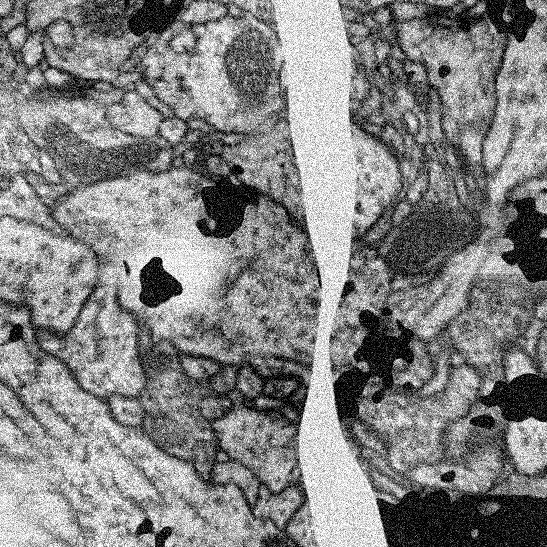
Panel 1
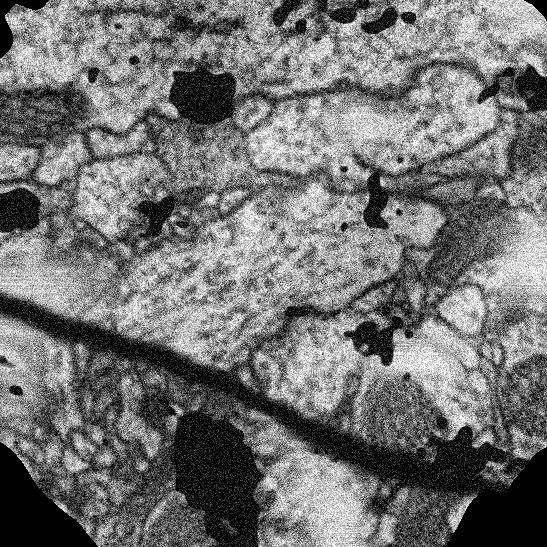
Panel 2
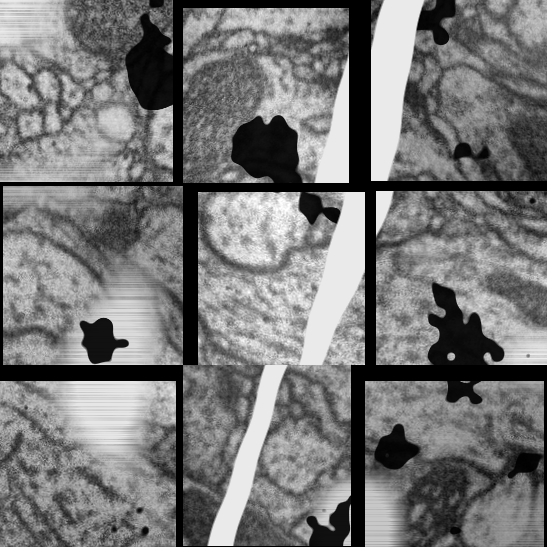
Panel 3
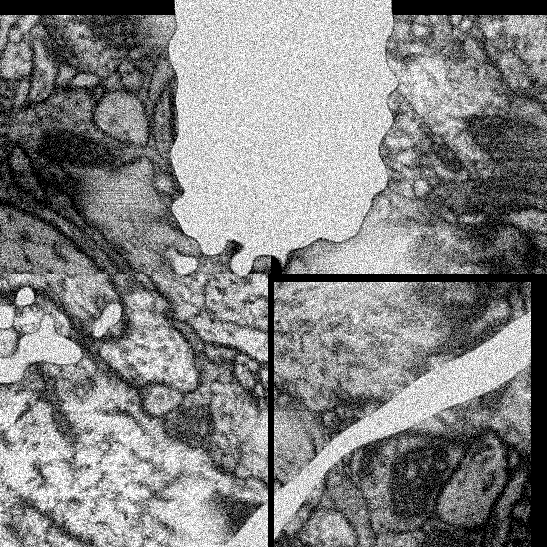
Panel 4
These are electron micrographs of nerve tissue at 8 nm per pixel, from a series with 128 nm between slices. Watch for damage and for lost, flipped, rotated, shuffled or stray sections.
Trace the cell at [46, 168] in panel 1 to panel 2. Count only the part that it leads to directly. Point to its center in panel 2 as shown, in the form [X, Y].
[494, 190]

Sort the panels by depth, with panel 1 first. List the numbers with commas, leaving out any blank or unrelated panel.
1, 2, 4, 3

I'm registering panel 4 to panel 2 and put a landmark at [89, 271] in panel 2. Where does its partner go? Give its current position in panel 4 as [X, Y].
[340, 411]

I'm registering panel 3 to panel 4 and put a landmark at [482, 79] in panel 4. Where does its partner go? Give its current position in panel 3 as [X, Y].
[496, 72]

